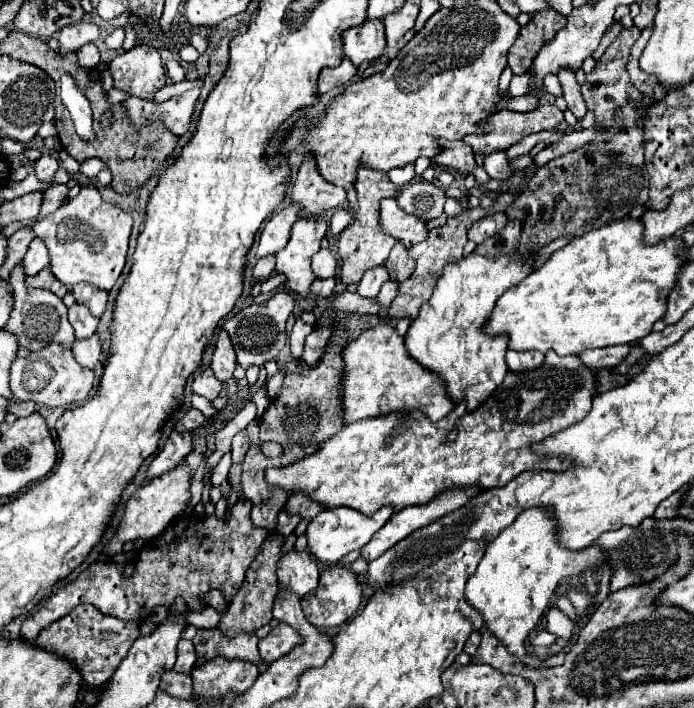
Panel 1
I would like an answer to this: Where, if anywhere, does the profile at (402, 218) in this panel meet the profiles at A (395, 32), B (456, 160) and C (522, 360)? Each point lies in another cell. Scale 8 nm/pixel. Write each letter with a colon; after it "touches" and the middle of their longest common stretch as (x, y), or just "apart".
A: apart
B: apart
C: apart

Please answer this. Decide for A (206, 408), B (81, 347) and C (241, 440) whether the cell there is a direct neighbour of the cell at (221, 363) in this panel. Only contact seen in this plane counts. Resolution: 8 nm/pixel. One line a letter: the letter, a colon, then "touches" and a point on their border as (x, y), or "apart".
A: apart
B: apart
C: apart

